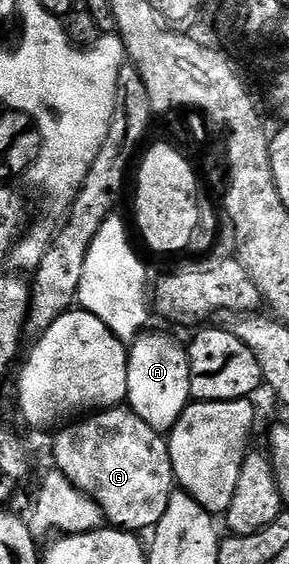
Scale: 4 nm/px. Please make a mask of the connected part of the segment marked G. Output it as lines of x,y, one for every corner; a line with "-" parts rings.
129,408
101,409
81,417
68,427
69,430
62,431
52,446
52,454
56,457
55,469
62,471
86,497
93,498
100,505
109,527
129,532
151,531
155,528
166,512
166,504
170,504
176,482
167,437

